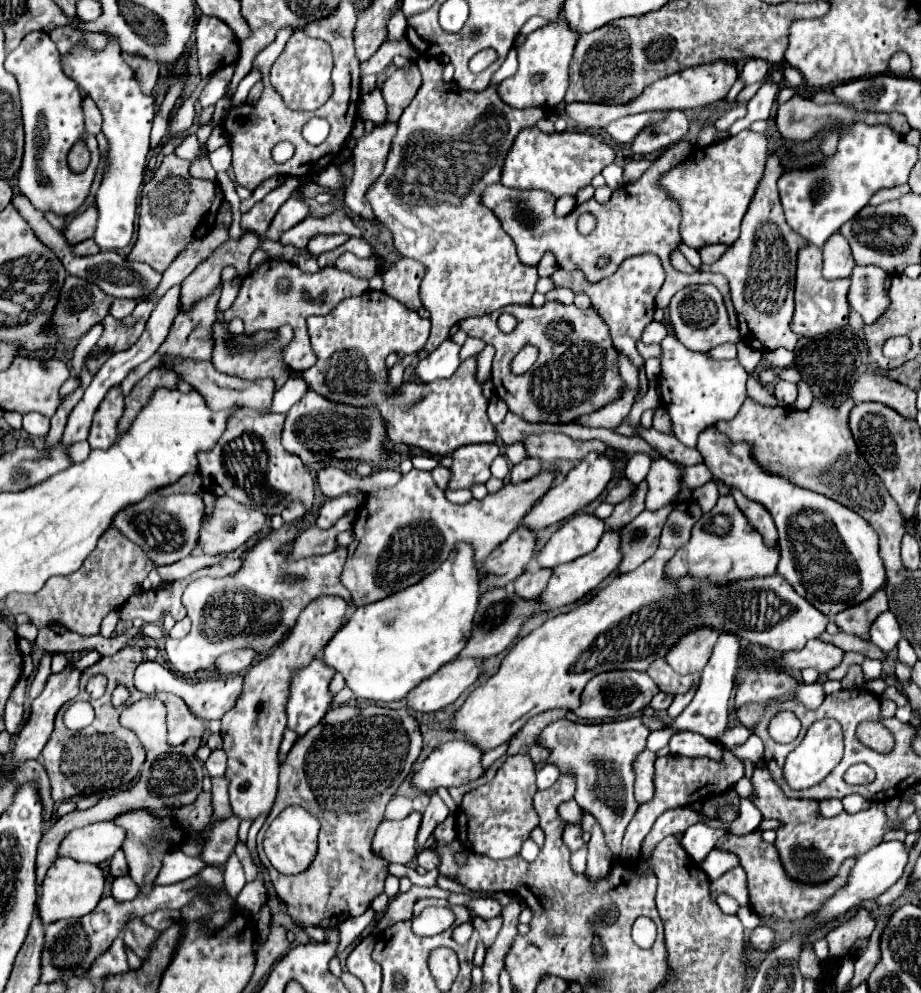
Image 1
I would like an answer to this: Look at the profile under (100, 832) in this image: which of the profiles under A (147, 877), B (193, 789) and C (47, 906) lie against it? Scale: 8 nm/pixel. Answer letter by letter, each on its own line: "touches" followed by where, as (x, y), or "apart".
A: touches (124, 832)
B: touches (81, 827)
C: touches (81, 861)

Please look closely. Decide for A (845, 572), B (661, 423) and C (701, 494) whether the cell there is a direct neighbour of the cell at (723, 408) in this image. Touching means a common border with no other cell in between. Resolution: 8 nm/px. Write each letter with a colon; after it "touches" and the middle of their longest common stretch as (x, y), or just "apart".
A: touches (700, 433)
B: touches (668, 417)
C: apart

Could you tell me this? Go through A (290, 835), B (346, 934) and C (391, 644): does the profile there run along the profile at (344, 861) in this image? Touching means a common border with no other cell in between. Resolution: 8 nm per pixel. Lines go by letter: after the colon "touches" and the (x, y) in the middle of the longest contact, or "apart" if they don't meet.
A: touches (316, 839)
B: touches (352, 918)
C: touches (374, 702)

